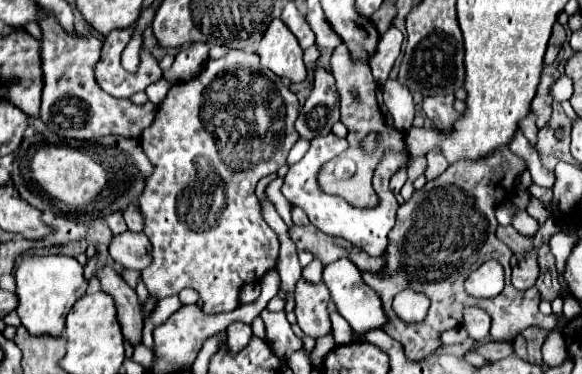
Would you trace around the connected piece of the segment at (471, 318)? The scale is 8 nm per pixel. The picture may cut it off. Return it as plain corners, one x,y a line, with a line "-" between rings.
466,309
466,317
464,317
464,327
468,331
468,335
476,341
488,337
491,327
491,318
486,315
486,311
482,309

